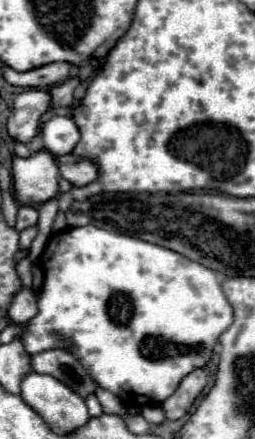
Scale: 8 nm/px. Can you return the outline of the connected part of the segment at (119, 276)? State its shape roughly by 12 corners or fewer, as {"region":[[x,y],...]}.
{"region":[[94,225],[50,237],[48,333],[126,407],[232,323],[212,269]]}

